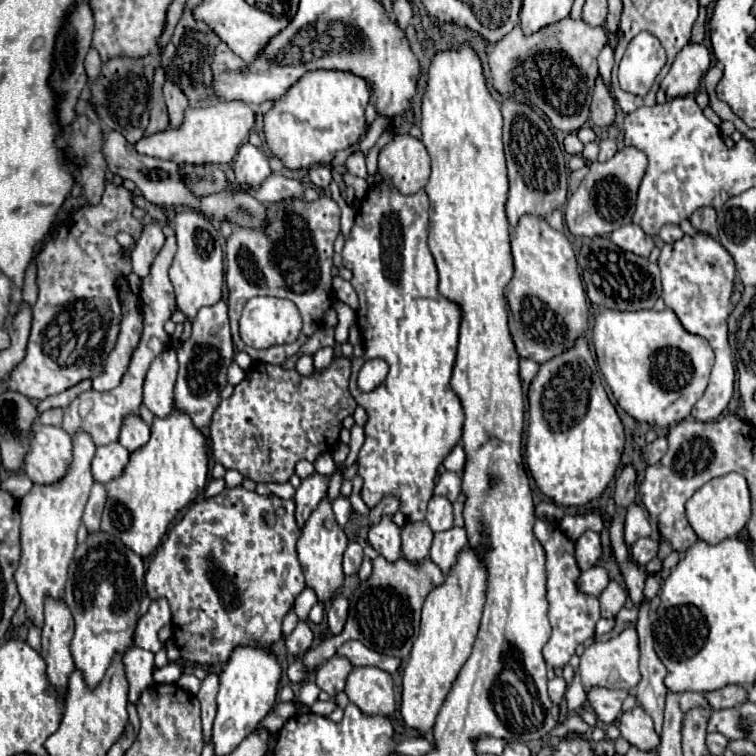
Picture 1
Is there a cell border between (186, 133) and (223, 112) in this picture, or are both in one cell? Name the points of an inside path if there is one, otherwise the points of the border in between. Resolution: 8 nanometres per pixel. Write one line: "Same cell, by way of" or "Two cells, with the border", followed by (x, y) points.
Same cell, by way of (199, 128)

